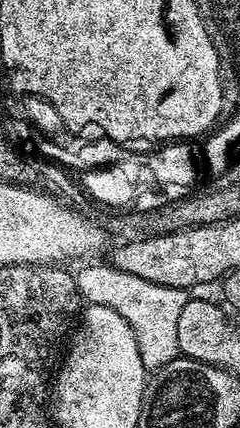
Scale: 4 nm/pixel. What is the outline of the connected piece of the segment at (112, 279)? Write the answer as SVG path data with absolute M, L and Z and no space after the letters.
M110 264L93 267L91 274L80 273L77 281L80 295L90 305L113 308L113 312L117 312L117 316L124 318L129 328L133 328L144 370L154 372L180 357L177 320L181 316L181 308L185 308L187 303L188 291L153 284L149 280L141 280L141 276L129 276L129 272L121 272Z

